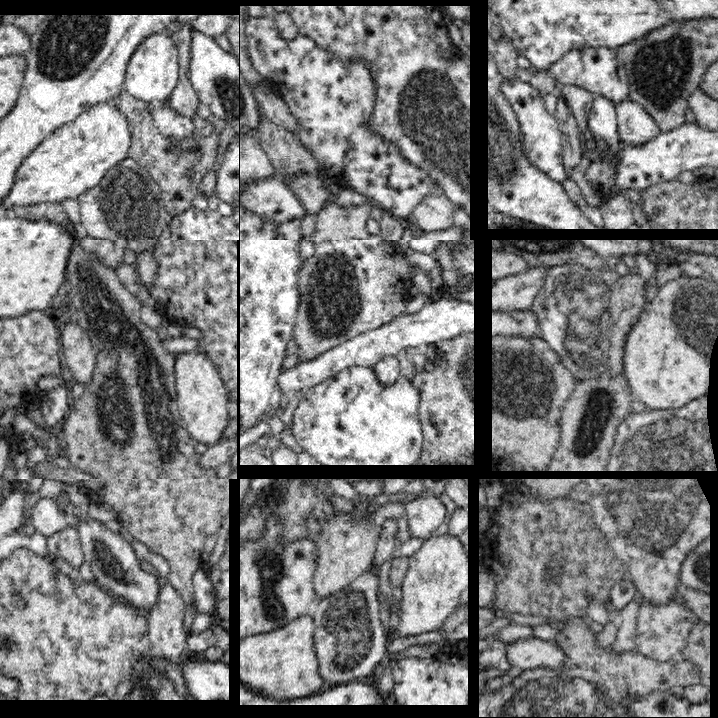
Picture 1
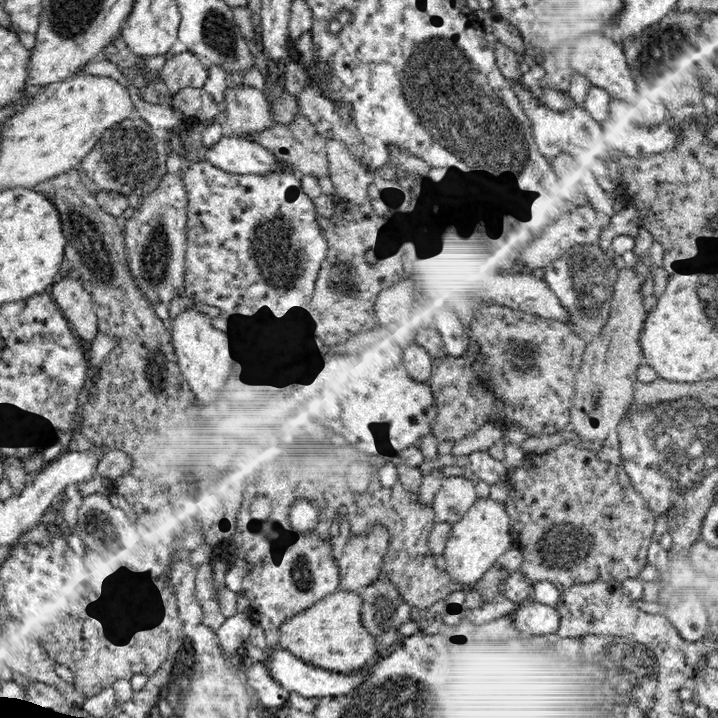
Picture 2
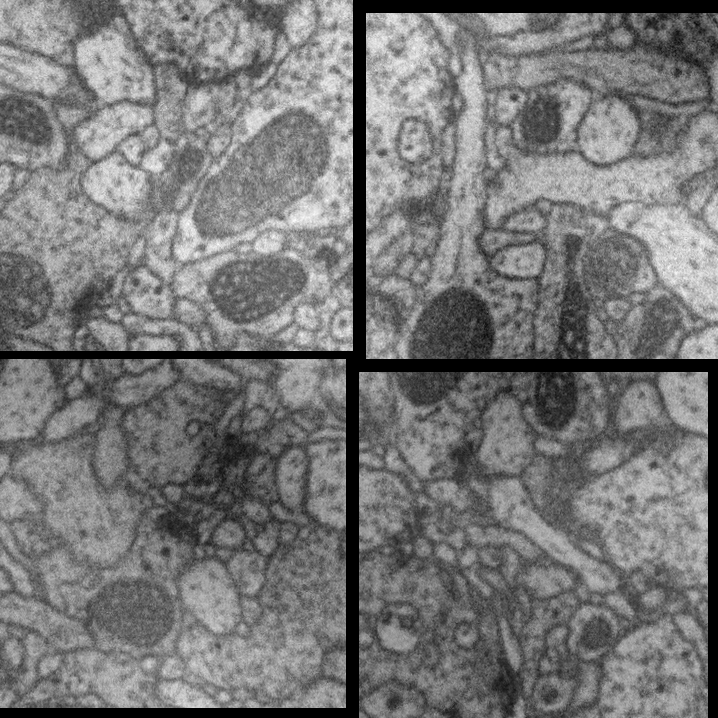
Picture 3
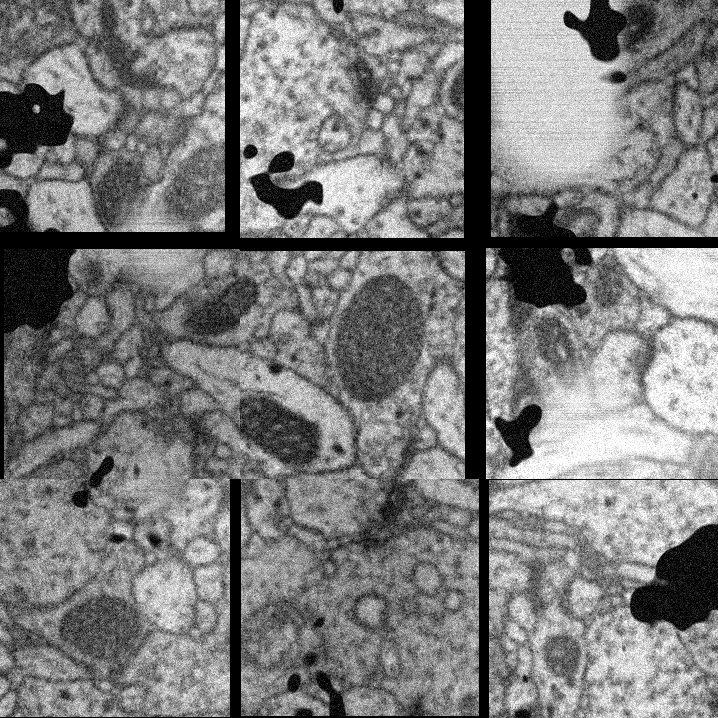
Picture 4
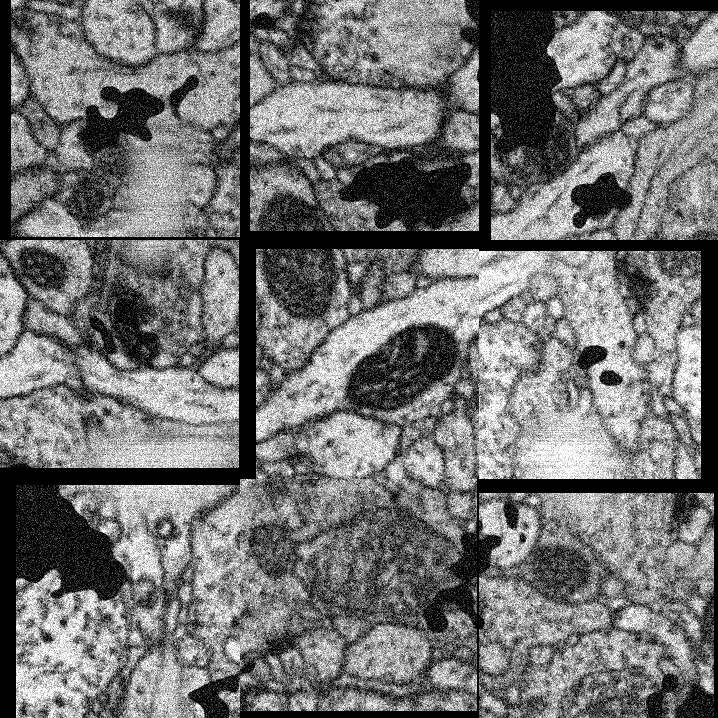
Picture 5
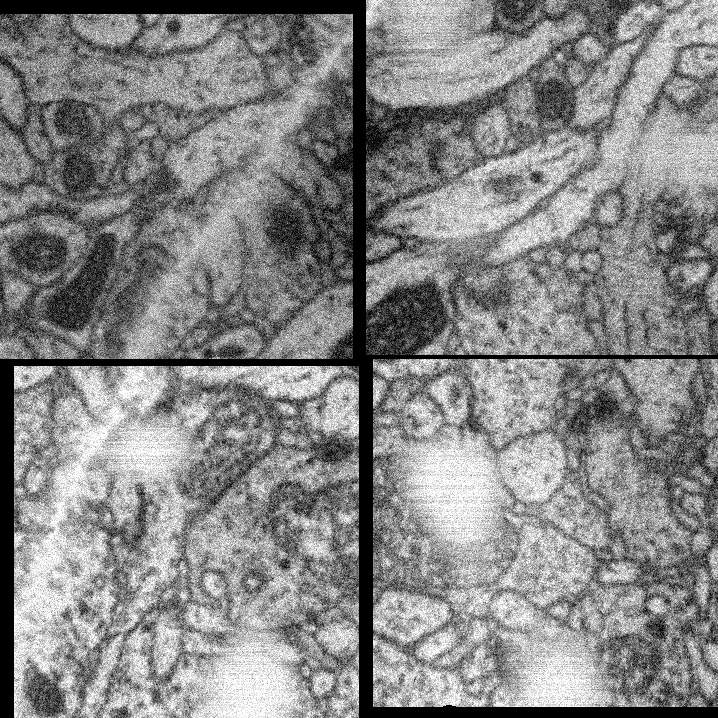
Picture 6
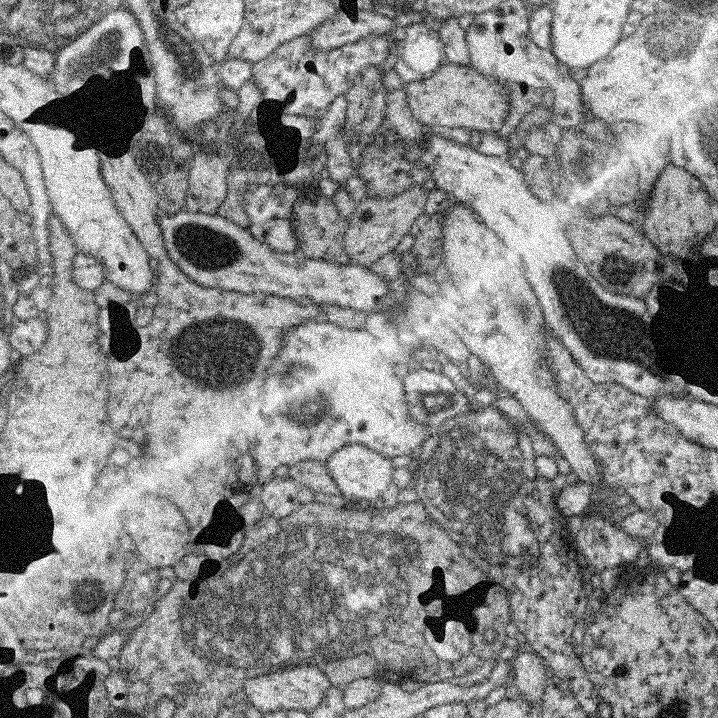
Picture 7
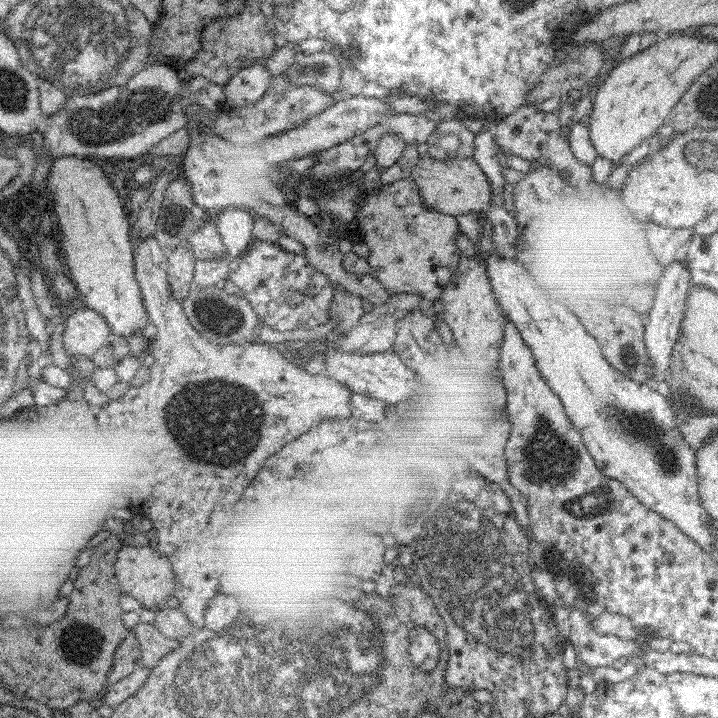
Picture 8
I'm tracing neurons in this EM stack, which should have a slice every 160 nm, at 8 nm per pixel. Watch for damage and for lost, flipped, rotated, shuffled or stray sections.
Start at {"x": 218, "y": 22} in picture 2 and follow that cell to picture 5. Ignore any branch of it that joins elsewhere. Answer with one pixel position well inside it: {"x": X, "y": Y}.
{"x": 178, "y": 13}

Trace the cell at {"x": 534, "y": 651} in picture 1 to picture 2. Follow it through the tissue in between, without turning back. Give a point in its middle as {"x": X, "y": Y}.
{"x": 538, "y": 619}

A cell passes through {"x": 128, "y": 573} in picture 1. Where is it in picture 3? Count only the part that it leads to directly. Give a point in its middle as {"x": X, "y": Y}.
{"x": 594, "y": 629}

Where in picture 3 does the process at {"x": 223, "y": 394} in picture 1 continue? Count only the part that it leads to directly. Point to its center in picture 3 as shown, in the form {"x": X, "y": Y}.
{"x": 507, "y": 447}

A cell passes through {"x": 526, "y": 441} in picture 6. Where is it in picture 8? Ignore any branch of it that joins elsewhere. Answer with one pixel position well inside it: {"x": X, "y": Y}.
{"x": 141, "y": 572}

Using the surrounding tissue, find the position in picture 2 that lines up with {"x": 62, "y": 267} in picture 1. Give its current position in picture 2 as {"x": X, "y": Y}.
{"x": 67, "y": 243}

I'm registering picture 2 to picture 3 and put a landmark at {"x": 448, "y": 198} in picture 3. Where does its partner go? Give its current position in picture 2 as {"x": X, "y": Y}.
{"x": 295, "y": 98}

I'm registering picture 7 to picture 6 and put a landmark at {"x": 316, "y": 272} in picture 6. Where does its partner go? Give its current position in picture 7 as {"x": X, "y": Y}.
{"x": 377, "y": 312}

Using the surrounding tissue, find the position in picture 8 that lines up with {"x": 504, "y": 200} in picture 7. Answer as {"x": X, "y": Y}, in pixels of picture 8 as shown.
{"x": 518, "y": 294}

